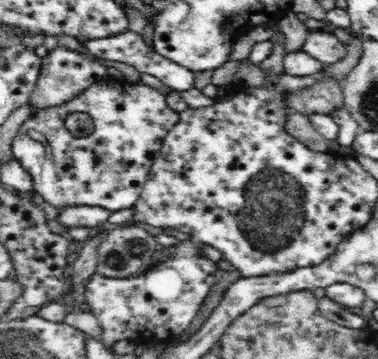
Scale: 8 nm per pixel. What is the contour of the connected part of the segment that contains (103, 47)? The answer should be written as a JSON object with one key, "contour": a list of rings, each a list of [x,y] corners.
{"contour":[[[128,31],[126,34],[114,35],[110,38],[88,40],[84,42],[84,45],[90,50],[91,54],[108,61],[127,63],[135,67],[141,74],[147,73],[157,77],[164,85],[167,85],[174,91],[188,91],[188,89],[194,87],[194,72],[160,55],[144,41],[142,34],[138,35],[138,33]]]}

